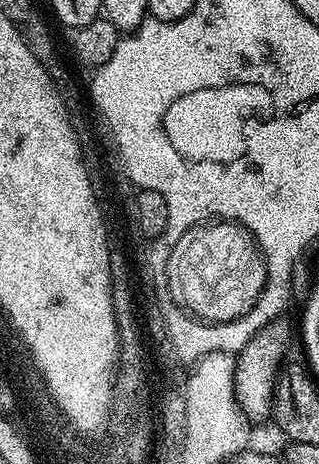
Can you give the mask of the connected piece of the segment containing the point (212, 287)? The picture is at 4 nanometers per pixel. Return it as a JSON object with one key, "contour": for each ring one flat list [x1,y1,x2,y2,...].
{"contour":[[211,221,190,226,179,240,172,242,166,281,175,304,198,320,221,324,240,320,254,308,265,289,268,273,257,241,244,225]]}

